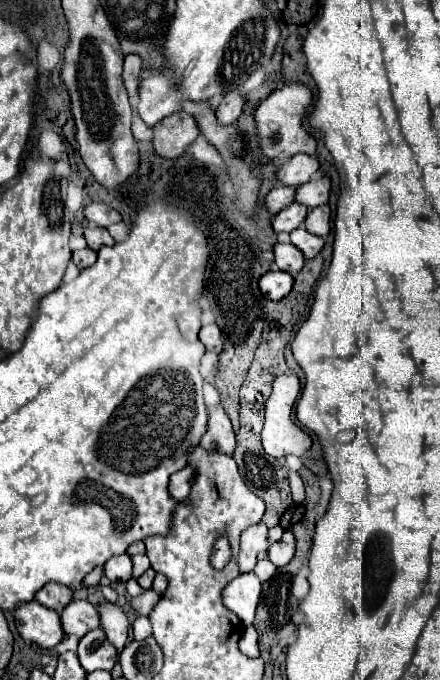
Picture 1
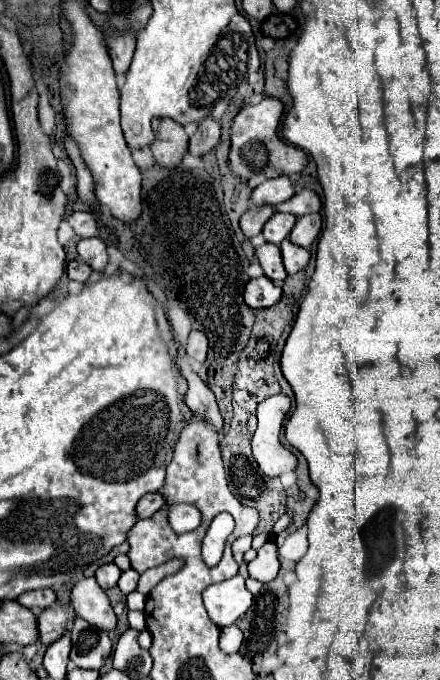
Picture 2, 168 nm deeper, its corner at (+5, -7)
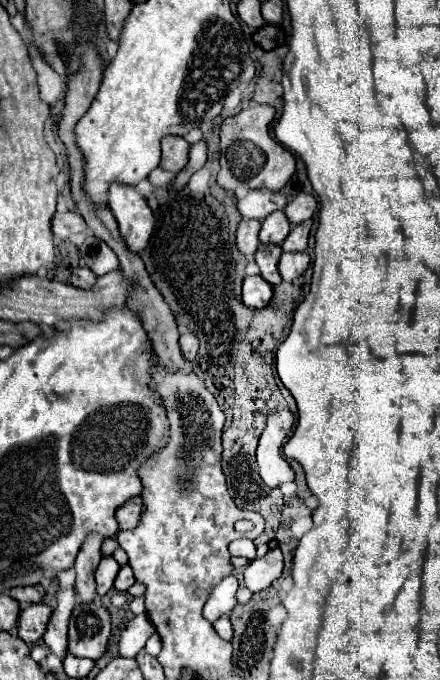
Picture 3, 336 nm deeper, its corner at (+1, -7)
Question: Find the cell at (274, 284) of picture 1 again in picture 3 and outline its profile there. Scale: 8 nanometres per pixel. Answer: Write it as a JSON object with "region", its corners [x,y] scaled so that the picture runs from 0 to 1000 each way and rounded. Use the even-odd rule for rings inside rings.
{"region":[[[573,404],[550,413],[550,443],[559,451],[595,454],[609,449],[614,440],[618,440],[618,422],[591,404]]]}

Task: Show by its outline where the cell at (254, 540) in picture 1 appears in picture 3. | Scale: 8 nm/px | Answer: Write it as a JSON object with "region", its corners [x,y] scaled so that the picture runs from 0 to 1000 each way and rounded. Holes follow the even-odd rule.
{"region":[[[541,793],[541,796],[527,796],[518,801],[518,810],[523,816],[541,816],[541,819],[559,819],[564,825],[573,825],[582,819],[582,804],[568,793]]]}

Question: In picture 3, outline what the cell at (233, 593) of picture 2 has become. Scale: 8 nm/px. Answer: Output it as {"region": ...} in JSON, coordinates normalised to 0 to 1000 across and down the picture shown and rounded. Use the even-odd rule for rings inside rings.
{"region":[[[518,846],[500,854],[500,860],[491,860],[491,866],[482,869],[482,875],[473,878],[468,890],[464,890],[464,910],[473,910],[477,916],[491,913],[500,904],[518,904],[527,899],[527,893],[541,890],[536,884],[536,869],[541,869],[541,854],[532,846]]]}

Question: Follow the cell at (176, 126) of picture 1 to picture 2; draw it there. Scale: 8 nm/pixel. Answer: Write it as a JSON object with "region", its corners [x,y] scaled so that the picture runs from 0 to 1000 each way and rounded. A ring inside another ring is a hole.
{"region":[[[364,172],[345,178],[345,193],[350,193],[345,225],[355,240],[368,240],[368,246],[382,249],[409,243],[427,219],[427,199],[418,187],[382,172]]]}

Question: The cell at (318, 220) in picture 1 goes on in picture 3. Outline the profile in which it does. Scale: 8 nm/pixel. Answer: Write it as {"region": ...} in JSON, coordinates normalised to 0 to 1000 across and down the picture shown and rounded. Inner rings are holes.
{"region":[[[691,325],[691,328],[664,334],[659,346],[655,346],[655,349],[645,351],[645,357],[641,357],[641,366],[645,366],[645,369],[673,369],[673,372],[695,369],[705,334],[709,334],[709,325]]]}

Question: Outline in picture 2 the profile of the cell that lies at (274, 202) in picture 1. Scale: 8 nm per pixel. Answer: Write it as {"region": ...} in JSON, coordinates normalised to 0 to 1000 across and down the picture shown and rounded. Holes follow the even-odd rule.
{"region":[[[573,301],[573,304],[550,316],[550,322],[545,322],[545,334],[550,334],[555,346],[559,346],[559,349],[582,349],[582,346],[595,340],[600,328],[605,328],[618,316],[623,316],[623,304],[618,304],[618,301],[591,301],[591,304]]]}

